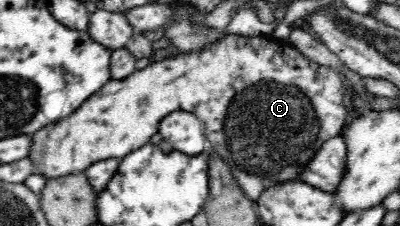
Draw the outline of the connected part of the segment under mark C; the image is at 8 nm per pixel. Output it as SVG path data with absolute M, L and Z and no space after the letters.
M228 34L221 36L210 44L205 44L202 48L195 51L181 52L170 58L165 58L161 61L149 62L149 64L142 68L136 69L128 77L123 79L111 78L103 85L99 92L93 93L85 103L83 103L77 111L70 117L57 121L53 124L47 125L45 129L35 133L35 143L33 143L33 151L31 151L31 159L35 161L35 165L41 169L41 175L45 177L63 177L69 175L73 171L85 171L97 161L103 159L109 160L109 157L121 158L129 155L129 153L143 148L145 145L150 144L153 135L159 131L159 123L163 121L163 117L168 117L175 111L185 111L195 114L204 123L206 129L206 137L210 152L218 155L220 159L230 166L230 172L246 198L251 203L259 203L261 195L275 187L279 183L287 183L289 181L300 181L299 175L303 173L303 169L307 167L307 163L311 163L311 159L315 157L315 153L319 152L323 145L333 137L342 136L347 124L347 107L345 107L345 85L343 79L335 73L333 69L325 65L312 61L305 57L295 46L291 46L288 40L275 40L272 36L259 35L259 36L240 36L235 34Z

